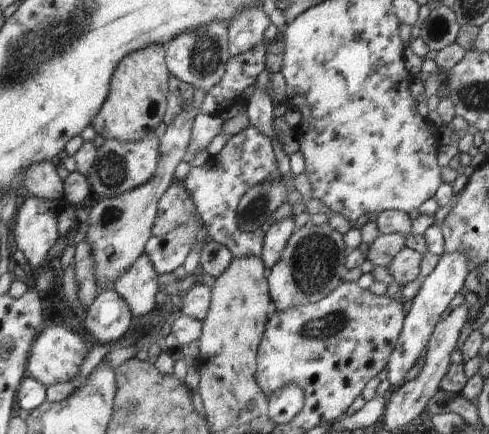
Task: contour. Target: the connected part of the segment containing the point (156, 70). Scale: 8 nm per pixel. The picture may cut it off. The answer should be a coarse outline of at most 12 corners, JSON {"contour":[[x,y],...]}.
{"contour":[[166,47],[116,66],[90,124],[106,141],[155,135],[166,111]]}

